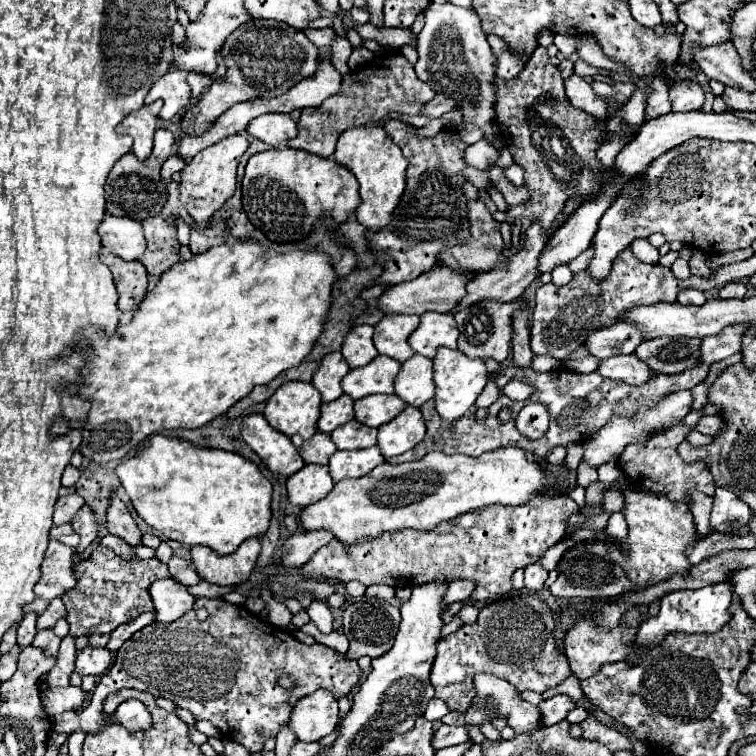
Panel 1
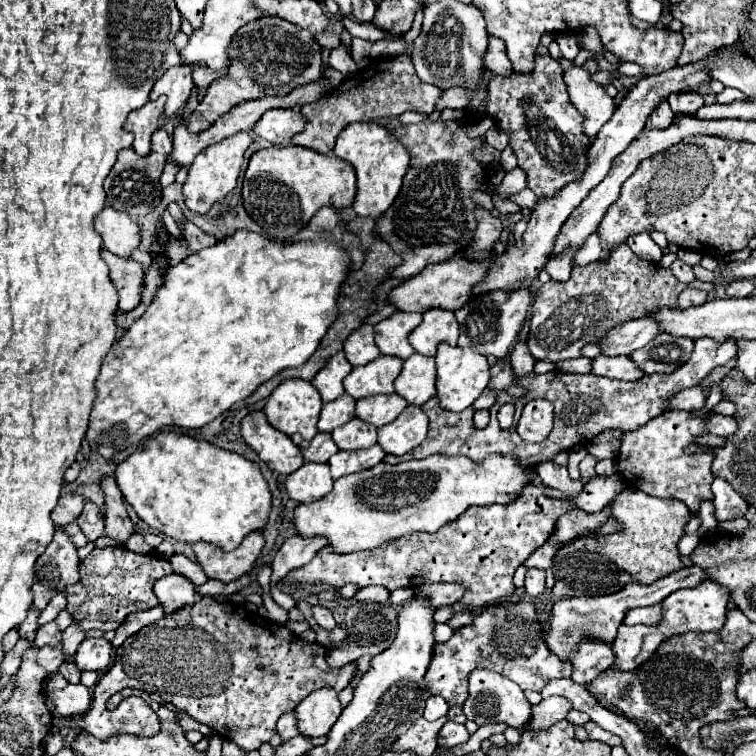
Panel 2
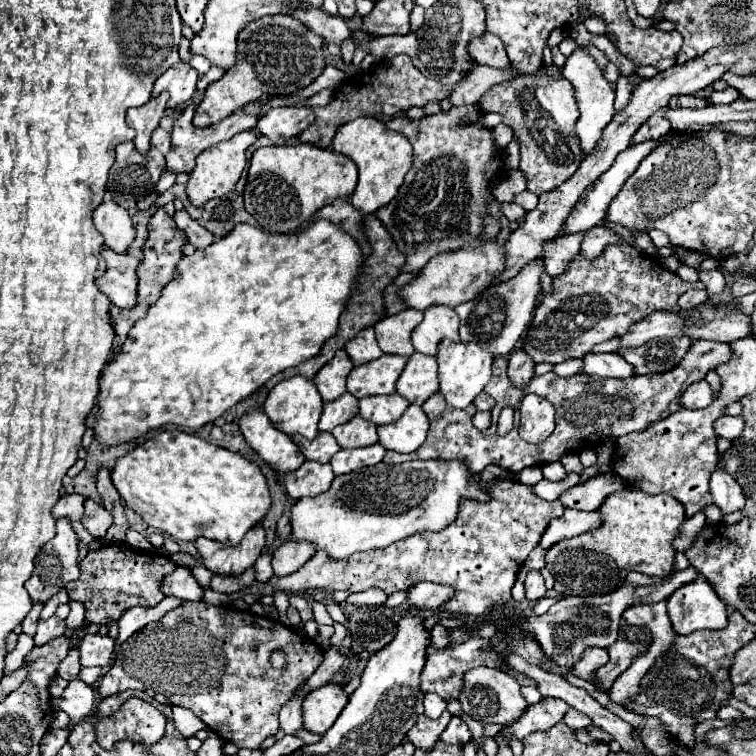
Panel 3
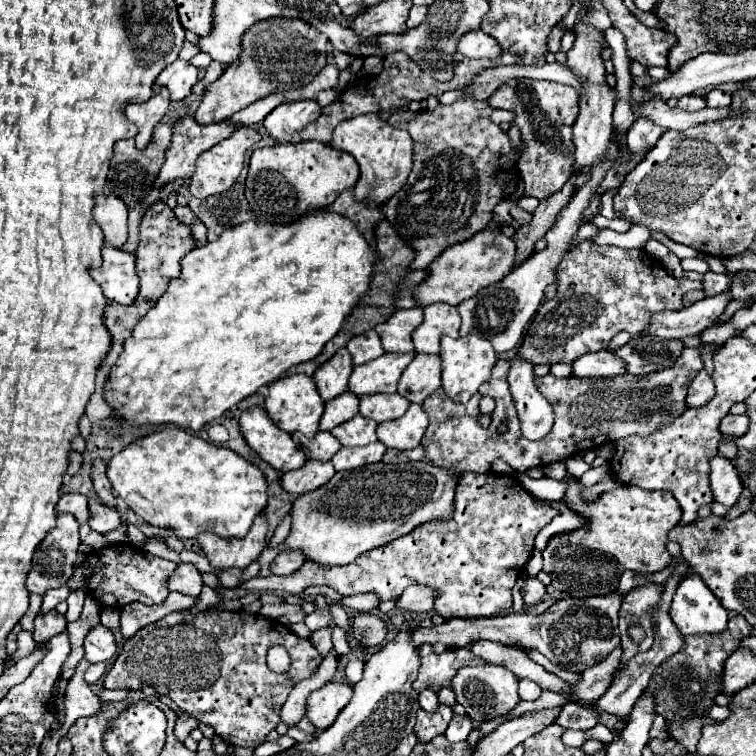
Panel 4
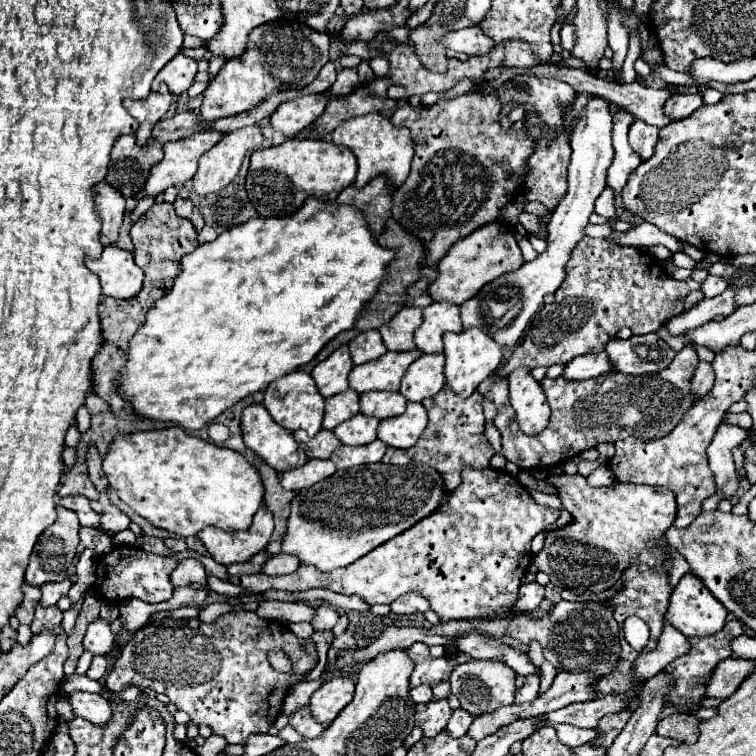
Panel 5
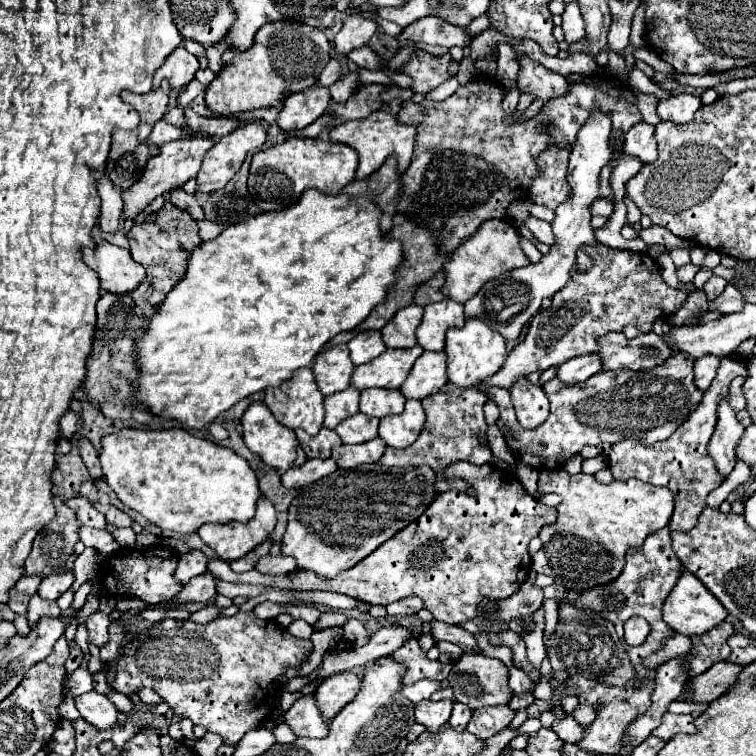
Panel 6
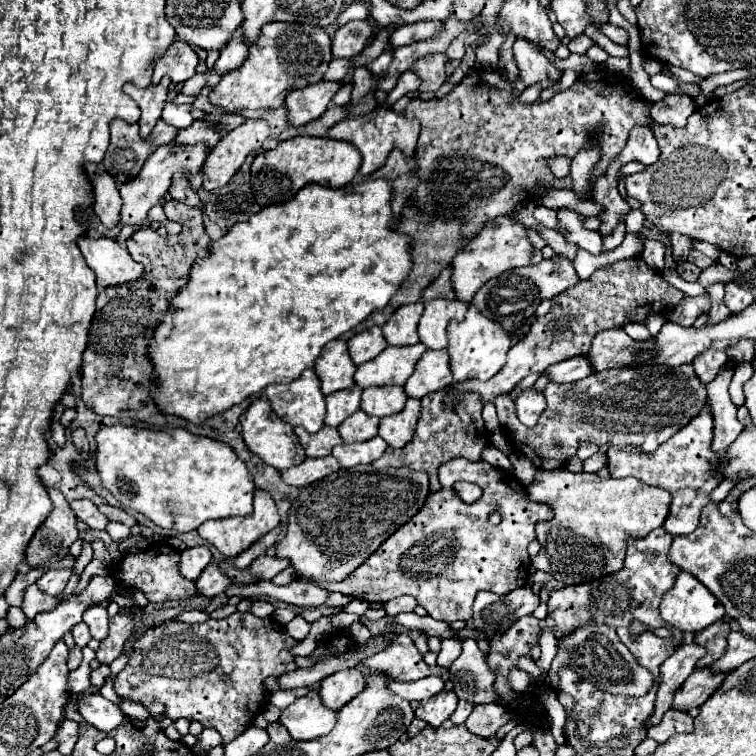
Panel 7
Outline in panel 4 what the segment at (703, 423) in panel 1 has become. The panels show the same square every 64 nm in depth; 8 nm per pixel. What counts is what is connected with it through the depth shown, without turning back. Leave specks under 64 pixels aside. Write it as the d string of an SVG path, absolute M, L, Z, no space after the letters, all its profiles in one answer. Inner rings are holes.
M728 414L720 422L720 432L722 434L730 434L730 436L742 436L748 430L748 424L750 424L750 420L748 420L746 414L740 414L740 416Z

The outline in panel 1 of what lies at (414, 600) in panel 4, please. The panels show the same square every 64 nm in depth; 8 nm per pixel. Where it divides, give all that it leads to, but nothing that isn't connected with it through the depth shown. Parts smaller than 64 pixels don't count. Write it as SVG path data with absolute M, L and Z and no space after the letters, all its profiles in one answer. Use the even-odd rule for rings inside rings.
M454 580L446 586L446 594L444 594L444 602L452 604L452 602L464 602L470 594L472 594L474 582L472 580Z

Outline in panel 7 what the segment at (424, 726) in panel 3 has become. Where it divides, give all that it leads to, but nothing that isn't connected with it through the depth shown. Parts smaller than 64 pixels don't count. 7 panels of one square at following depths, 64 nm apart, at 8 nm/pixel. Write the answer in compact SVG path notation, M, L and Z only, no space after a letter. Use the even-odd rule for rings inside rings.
M442 690L436 696L420 702L420 708L416 710L416 716L422 718L424 722L428 722L430 726L438 728L456 710L456 704L458 704L456 692L454 690Z

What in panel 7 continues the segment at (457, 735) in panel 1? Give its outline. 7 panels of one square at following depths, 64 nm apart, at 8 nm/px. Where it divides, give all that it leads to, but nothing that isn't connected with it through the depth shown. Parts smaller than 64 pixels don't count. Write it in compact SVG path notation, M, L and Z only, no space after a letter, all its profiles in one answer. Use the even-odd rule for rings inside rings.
M460 700L460 702L458 702L458 708L456 708L454 714L450 716L450 720L452 720L454 724L464 724L466 718L470 716L472 708L474 708L474 704L468 704L468 700Z

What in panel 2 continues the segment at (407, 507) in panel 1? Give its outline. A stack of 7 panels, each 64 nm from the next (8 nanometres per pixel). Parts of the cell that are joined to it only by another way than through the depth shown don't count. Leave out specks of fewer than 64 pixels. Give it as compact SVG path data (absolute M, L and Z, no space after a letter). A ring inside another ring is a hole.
M428 456L424 460L412 460L412 462L400 462L400 464L386 464L380 462L374 468L368 468L364 472L356 472L352 476L338 478L334 482L332 492L328 496L310 502L310 504L298 504L294 508L294 528L298 536L304 538L326 538L328 546L332 546L338 554L358 552L358 550L372 550L386 542L392 542L400 536L412 534L412 532L438 532L444 524L456 520L468 506L488 506L488 504L506 504L508 500L516 498L520 490L524 488L528 474L532 468L522 468L512 456L488 456L482 464L474 464L466 456Z

